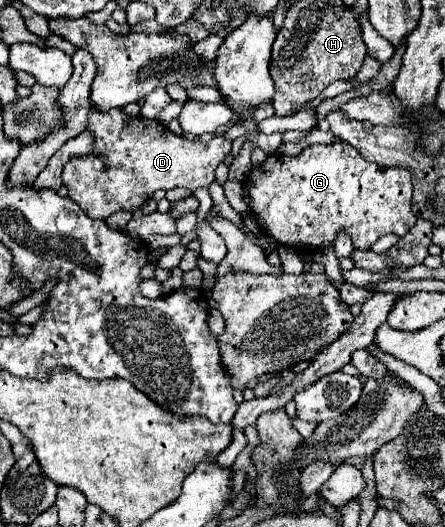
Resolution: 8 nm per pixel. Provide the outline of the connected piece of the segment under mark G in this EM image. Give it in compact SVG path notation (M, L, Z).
M345 141L311 145L297 157L275 153L263 165L253 167L245 185L253 199L253 217L257 219L261 231L273 237L279 245L293 247L295 251L303 251L307 255L315 253L323 245L333 243L335 233L341 229L351 235L353 247L369 249L385 233L395 233L403 237L417 221L411 211L411 173L401 167L379 167L367 161L355 147Z

